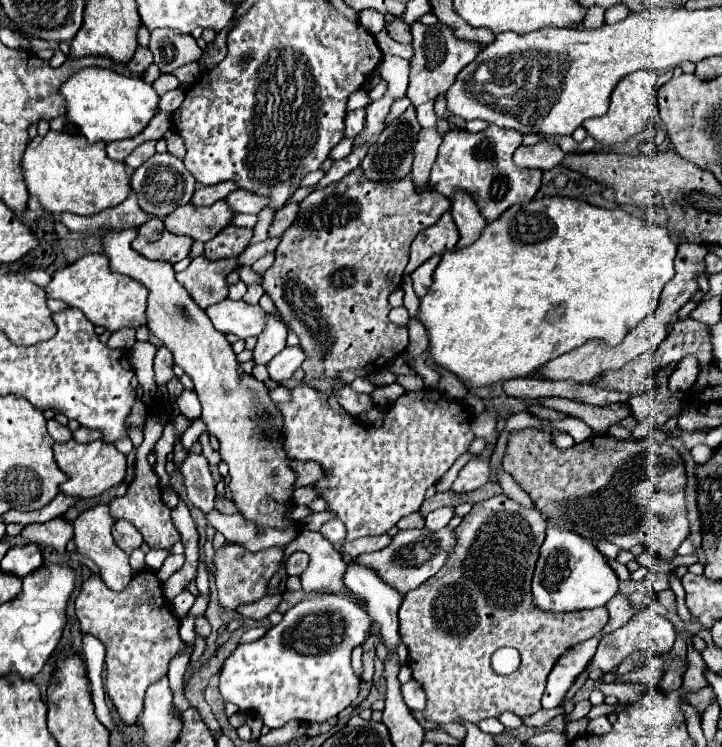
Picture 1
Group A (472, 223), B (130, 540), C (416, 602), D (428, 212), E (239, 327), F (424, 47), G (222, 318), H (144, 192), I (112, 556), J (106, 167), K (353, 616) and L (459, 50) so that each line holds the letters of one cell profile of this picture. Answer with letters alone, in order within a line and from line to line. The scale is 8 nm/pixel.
A
B
C
D
E G
F L
H
I
J
K

